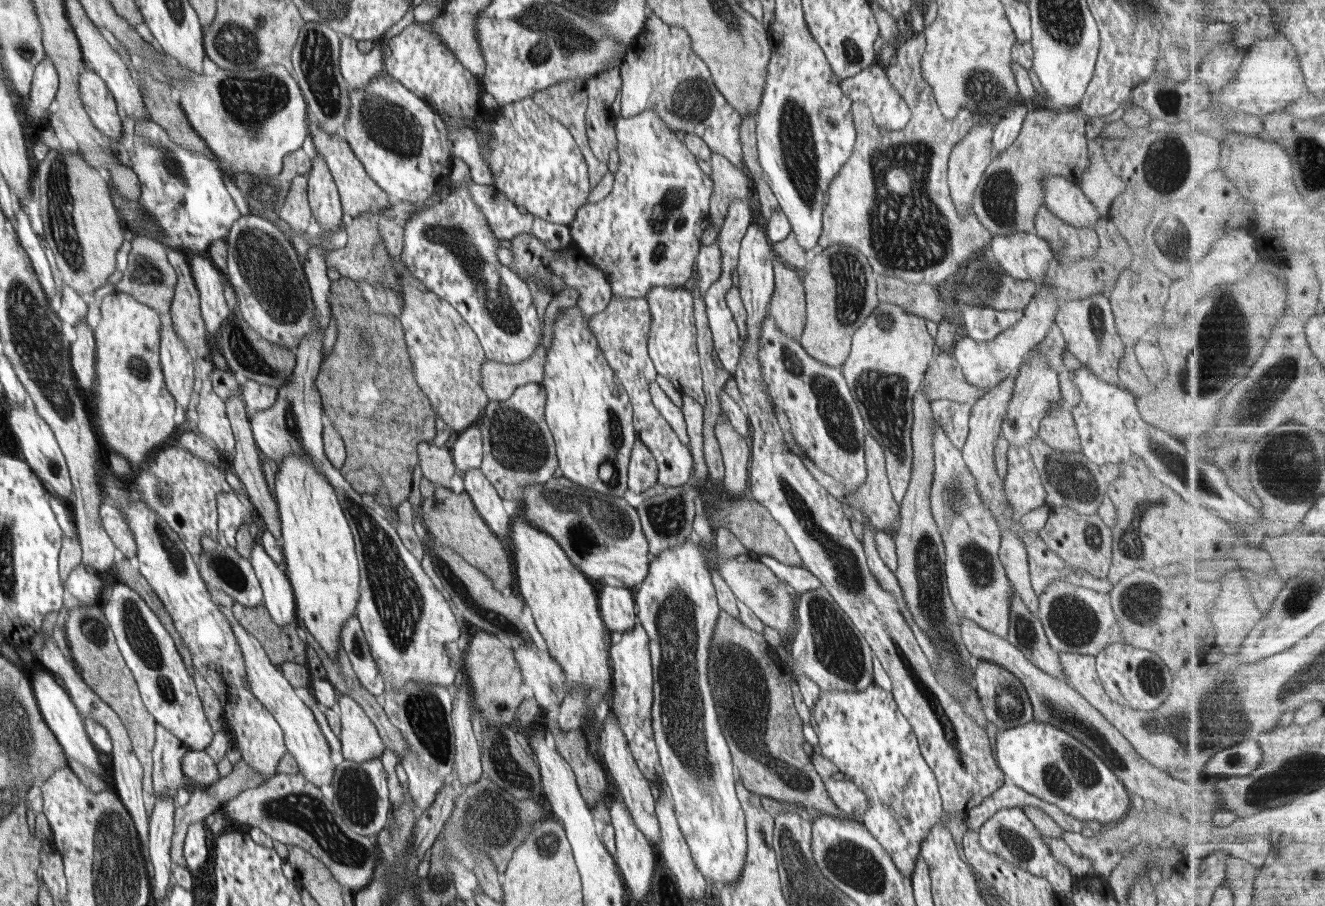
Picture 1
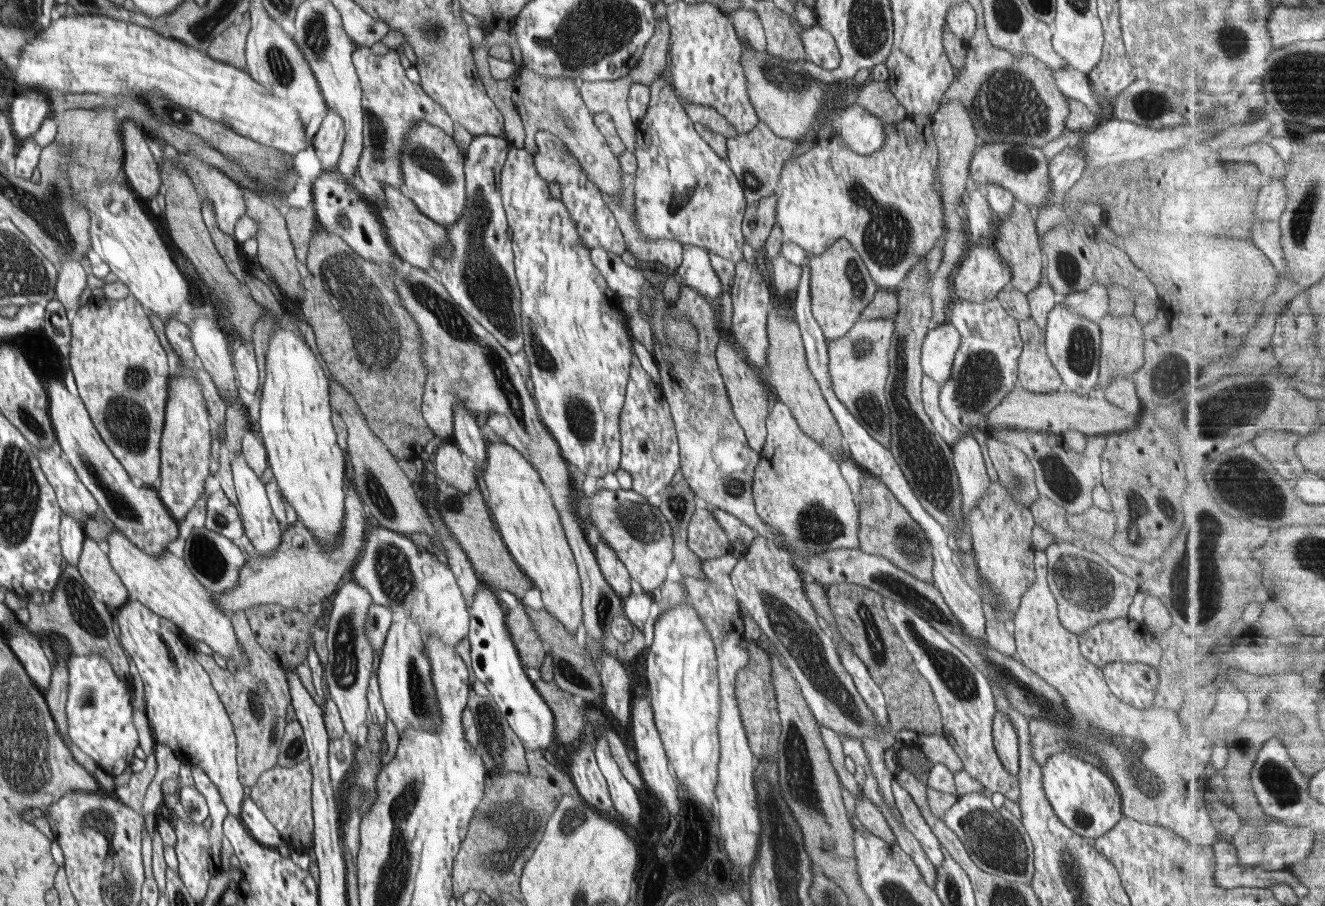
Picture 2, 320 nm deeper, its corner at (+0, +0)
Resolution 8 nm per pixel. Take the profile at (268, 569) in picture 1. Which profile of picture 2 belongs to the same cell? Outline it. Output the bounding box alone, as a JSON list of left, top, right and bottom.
[231,454,283,555]

